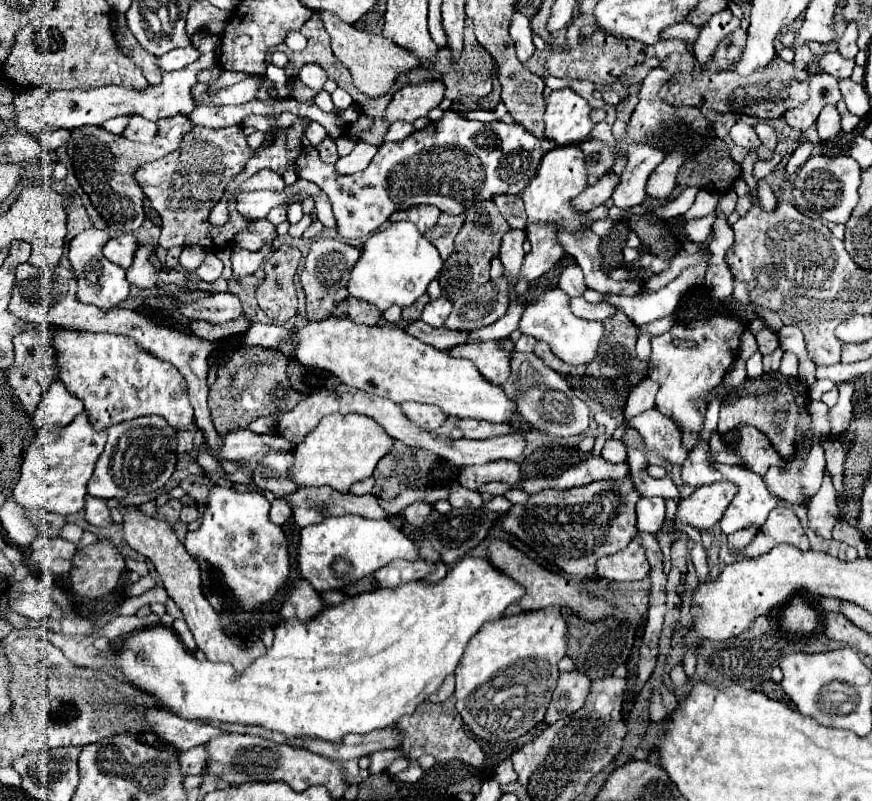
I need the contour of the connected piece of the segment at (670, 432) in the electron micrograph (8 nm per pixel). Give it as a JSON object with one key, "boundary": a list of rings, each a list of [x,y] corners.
{"boundary":[[[650,409],[632,417],[628,425],[634,427],[642,435],[646,447],[664,461],[672,465],[682,465],[686,461],[688,451],[680,443],[682,437],[674,419],[662,415],[656,409]]]}

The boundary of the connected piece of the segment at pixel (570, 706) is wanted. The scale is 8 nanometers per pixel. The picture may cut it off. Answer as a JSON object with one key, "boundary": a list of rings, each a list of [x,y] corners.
{"boundary":[[[578,671],[562,673],[558,679],[558,685],[554,689],[554,695],[552,695],[544,721],[550,725],[550,723],[556,723],[558,719],[568,717],[574,711],[578,711],[584,705],[588,691],[590,691],[590,679],[586,675],[582,675]]]}

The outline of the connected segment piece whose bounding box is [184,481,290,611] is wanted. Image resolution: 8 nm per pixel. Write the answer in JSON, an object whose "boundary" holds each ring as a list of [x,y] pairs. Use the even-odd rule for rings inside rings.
{"boundary":[[[212,481],[202,525],[198,531],[190,531],[184,541],[184,547],[192,557],[206,559],[222,573],[226,585],[240,601],[242,611],[254,611],[268,603],[286,583],[290,573],[286,535],[282,527],[270,523],[268,511],[270,501],[264,493],[238,491]]]}

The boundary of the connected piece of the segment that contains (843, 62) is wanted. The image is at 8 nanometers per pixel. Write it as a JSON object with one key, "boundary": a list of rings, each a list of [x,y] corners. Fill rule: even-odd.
{"boundary":[[[824,53],[822,59],[818,61],[818,69],[824,73],[830,73],[834,77],[850,77],[854,69],[852,59],[844,59],[840,53]]]}

